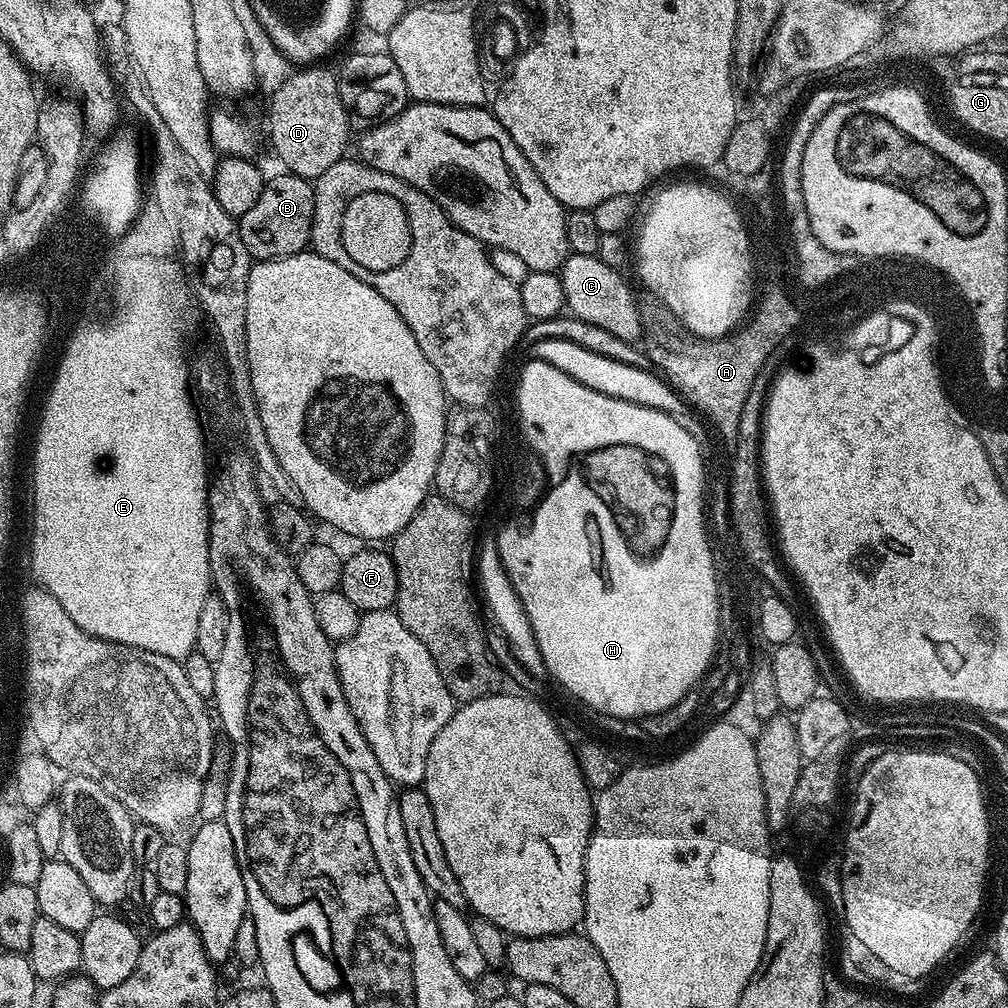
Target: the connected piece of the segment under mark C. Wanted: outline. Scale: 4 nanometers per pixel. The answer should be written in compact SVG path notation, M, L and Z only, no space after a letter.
M569 255L563 268L559 269L558 275L562 282L567 311L575 319L598 326L602 330L614 334L614 338L622 338L629 342L641 339L638 299L636 300L635 294L632 293L631 286L620 277L621 273L615 268L606 266L606 262L602 262L599 255Z

